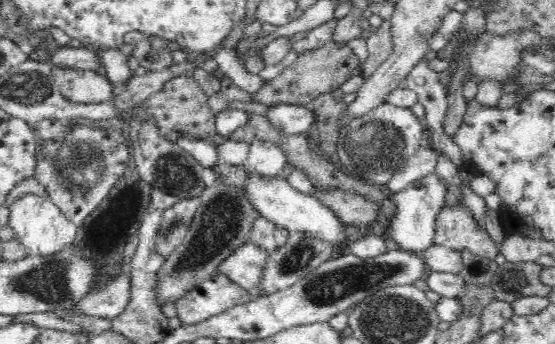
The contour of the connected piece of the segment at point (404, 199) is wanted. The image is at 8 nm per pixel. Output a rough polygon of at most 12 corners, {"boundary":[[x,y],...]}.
{"boundary":[[436,172],[397,192],[386,227],[397,249],[431,247],[447,183]]}

